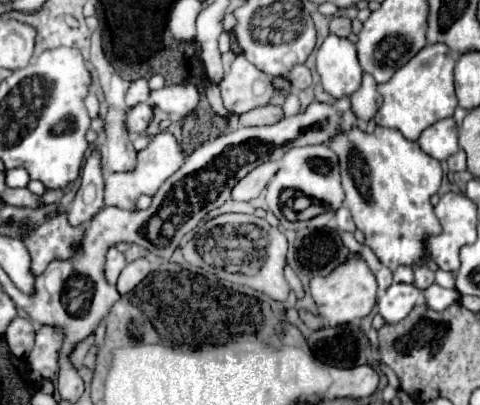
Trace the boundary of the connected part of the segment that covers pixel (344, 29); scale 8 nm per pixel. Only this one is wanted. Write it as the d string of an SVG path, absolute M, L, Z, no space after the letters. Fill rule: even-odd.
M336 16L330 20L330 32L336 34L336 36L348 36L350 34L350 20L348 18L342 18L342 16Z

